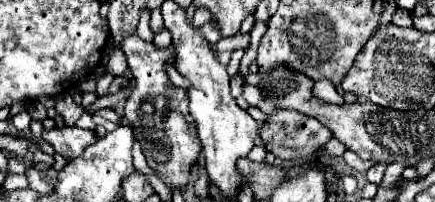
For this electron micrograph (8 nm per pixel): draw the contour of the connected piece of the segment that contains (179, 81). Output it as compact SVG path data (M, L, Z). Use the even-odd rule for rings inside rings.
M167 63L165 65L165 71L169 77L169 79L171 80L172 83L174 83L174 85L176 87L180 87L186 90L186 88L188 88L188 86L190 86L190 82L188 82L188 80L186 80L186 78L184 78L174 67L173 64Z

